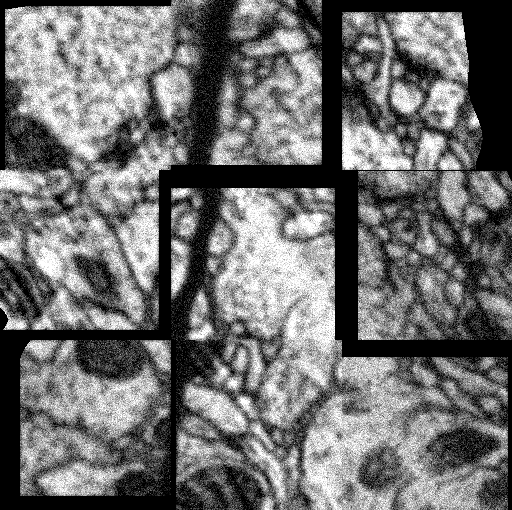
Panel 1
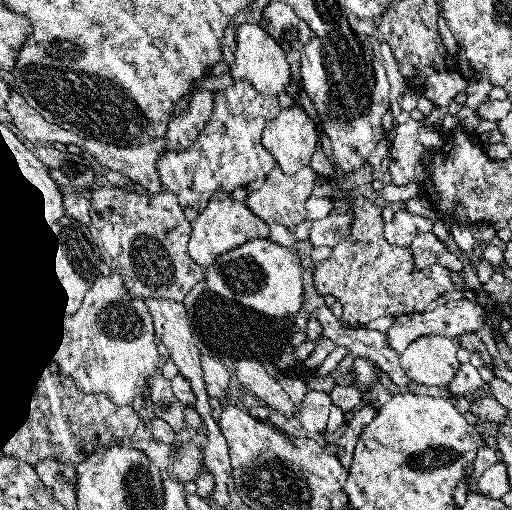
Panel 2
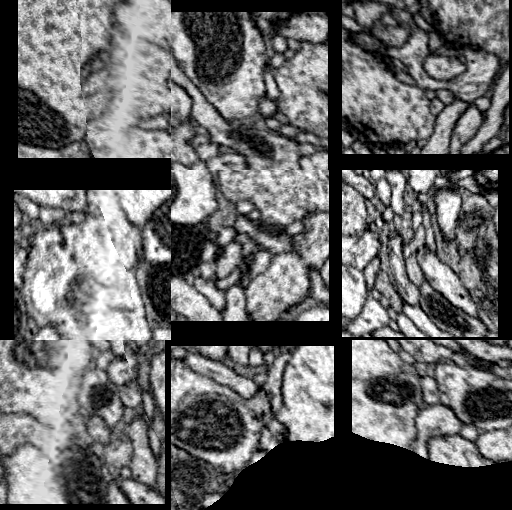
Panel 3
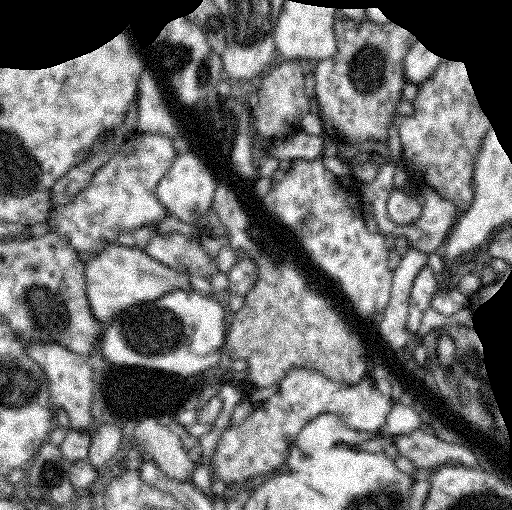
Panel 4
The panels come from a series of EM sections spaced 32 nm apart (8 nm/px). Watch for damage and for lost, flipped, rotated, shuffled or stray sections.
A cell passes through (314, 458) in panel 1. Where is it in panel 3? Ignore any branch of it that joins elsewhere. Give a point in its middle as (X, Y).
(359, 385)

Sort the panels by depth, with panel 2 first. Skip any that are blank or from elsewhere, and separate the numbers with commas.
2, 3, 4, 1

